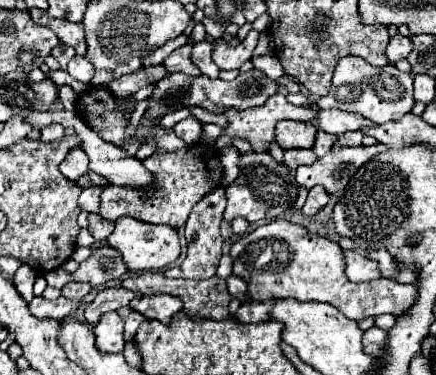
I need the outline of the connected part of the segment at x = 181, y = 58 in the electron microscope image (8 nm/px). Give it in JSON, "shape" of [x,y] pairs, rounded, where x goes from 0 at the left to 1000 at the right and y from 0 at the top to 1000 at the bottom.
{"shape":[[[427,117],[427,123],[417,123],[417,128],[408,128],[408,133],[399,133],[381,160],[376,160],[376,181],[394,197],[394,192],[422,192],[422,197],[431,197],[431,203],[459,203],[459,187],[440,171],[440,160],[436,160],[436,133],[440,133],[440,123],[436,117]]]}

